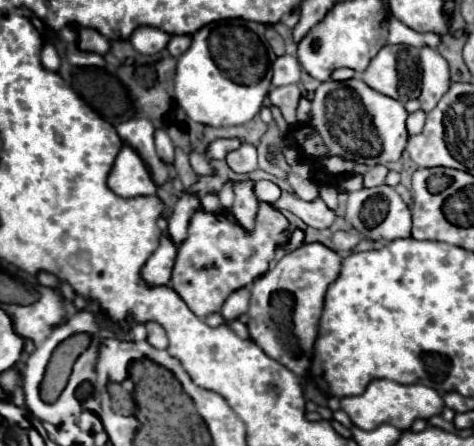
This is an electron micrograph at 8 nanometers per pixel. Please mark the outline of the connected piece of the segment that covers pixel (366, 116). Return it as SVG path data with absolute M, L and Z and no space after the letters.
M351 78L347 82L329 80L315 90L313 98L313 116L309 126L321 136L323 146L329 156L339 156L373 168L377 164L397 162L407 146L407 110L399 100L387 98L367 84L361 78Z

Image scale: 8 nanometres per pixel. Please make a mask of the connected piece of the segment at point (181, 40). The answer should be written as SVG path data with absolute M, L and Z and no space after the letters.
M173 36L171 42L167 44L167 50L173 58L177 58L187 50L187 44L191 44L191 36Z

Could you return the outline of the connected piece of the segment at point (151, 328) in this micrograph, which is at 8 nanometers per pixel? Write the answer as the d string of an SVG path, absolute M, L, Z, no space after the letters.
M149 322L147 324L147 342L159 350L167 348L167 336L165 336L165 330L159 326L159 324L153 324Z

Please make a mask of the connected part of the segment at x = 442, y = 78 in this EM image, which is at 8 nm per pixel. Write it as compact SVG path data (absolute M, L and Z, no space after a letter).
M423 46L421 48L421 69L422 81L419 102L421 102L421 110L429 112L437 106L441 96L449 90L449 84L451 84L449 66L447 66L447 60L443 60L443 56L437 50Z

